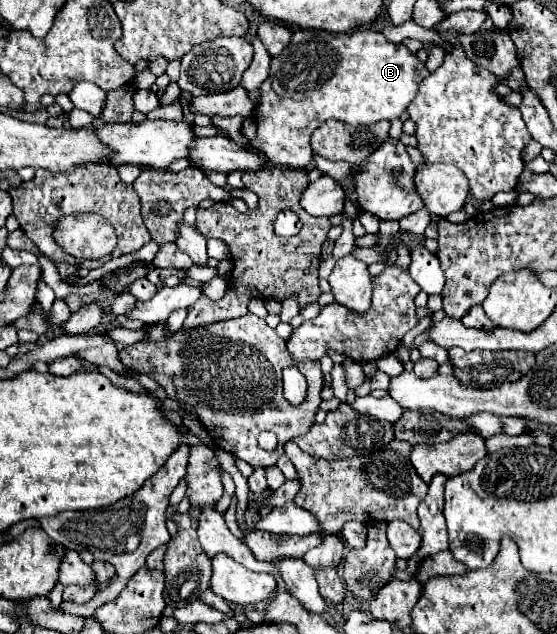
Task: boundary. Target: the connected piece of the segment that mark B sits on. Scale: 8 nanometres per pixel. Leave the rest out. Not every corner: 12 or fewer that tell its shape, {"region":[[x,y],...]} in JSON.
{"region":[[296,30],[250,142],[306,168],[334,118],[394,120],[428,68],[380,32]]}

